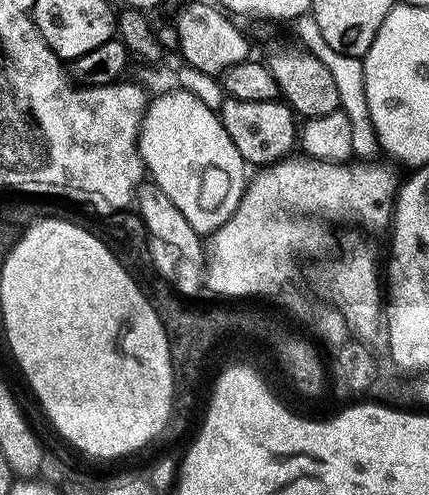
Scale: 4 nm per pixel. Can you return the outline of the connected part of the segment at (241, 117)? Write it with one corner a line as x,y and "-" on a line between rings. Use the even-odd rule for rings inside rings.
227,97
220,109
220,117
224,132
228,132
228,136
232,136
232,144
236,144
236,152
240,152
242,159
251,167
271,166
295,153
300,126
294,111
281,100
261,102

